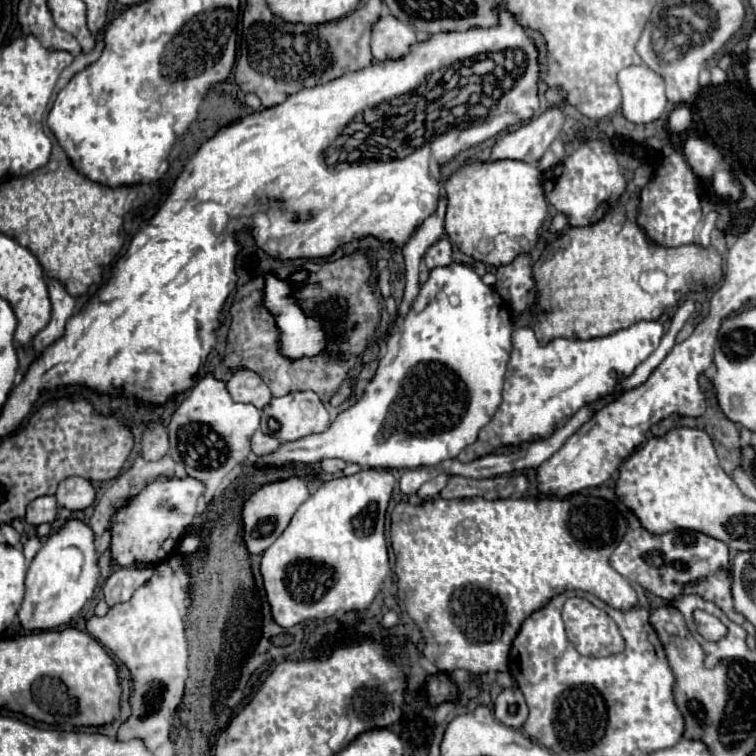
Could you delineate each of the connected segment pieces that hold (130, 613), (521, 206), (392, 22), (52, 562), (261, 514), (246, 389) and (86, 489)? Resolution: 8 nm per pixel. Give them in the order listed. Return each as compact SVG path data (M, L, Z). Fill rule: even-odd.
M165 563L155 565L159 575L153 575L141 585L127 603L119 603L103 617L91 617L87 631L113 655L117 655L131 671L131 717L119 727L117 739L141 739L149 751L155 751L169 739L171 719L181 703L187 680L187 639L185 639L185 594L175 579L175 569Z
M495 161L491 165L487 163L471 163L465 169L457 171L447 183L447 217L445 217L445 231L449 233L449 241L457 245L463 253L471 255L477 261L483 261L485 265L501 267L511 263L521 253L531 253L535 245L539 243L539 229L543 227L547 219L547 199L541 187L541 173L535 165L527 165L523 161ZM491 239L493 247L489 253L479 251L479 241Z
M383 15L371 31L371 51L377 61L399 59L417 41L413 29L393 15Z
M69 519L57 533L53 533L29 565L25 579L25 599L19 609L19 621L25 631L55 629L67 625L93 595L99 577L95 559L93 531L87 523Z
M293 477L277 483L269 483L259 487L243 505L241 523L243 523L243 541L251 555L261 555L289 525L295 511L309 499L309 491L303 479Z
M237 371L227 383L227 391L233 397L233 401L251 403L257 409L263 409L271 401L267 385L261 381L257 373L251 371Z
M67 477L59 483L55 497L59 507L65 507L69 511L83 511L93 505L95 489L83 477Z

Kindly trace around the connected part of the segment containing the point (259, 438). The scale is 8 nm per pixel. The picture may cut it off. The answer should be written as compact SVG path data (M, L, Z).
M257 431L257 433L251 437L251 451L253 451L257 457L267 455L267 453L273 453L277 447L279 447L279 441L275 441L275 437L271 437L271 435L263 435L261 431Z

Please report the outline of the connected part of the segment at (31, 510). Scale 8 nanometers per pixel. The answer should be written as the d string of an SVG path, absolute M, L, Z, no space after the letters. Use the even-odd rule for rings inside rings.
M45 495L45 497L37 497L35 501L31 501L31 505L27 505L27 515L25 521L29 525L41 525L41 523L53 523L57 515L57 505L55 505L55 497L53 495Z

